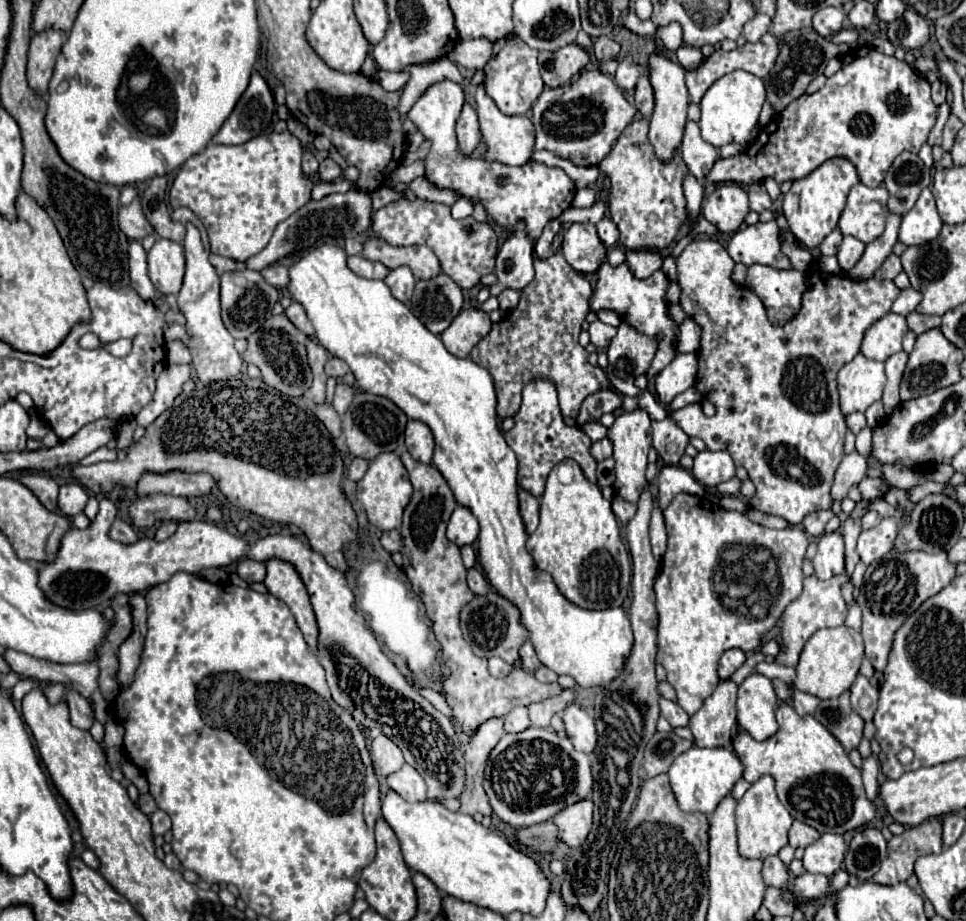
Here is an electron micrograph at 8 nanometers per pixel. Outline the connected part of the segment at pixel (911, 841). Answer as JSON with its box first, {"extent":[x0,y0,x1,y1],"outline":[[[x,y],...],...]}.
{"extent":[872,819,942,885],"outline":[[[928,819],[916,827],[908,827],[902,835],[888,841],[888,857],[872,881],[880,885],[896,885],[912,875],[914,861],[920,855],[940,853],[942,825],[940,819]]]}

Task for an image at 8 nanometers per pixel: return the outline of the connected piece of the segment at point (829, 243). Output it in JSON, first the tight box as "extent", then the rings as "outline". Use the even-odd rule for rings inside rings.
{"extent":[820,229,842,255],"outline":[[[834,229],[834,231],[820,243],[822,255],[836,255],[836,253],[838,253],[838,247],[840,247],[840,241],[842,241],[842,233],[840,233],[840,229]]]}

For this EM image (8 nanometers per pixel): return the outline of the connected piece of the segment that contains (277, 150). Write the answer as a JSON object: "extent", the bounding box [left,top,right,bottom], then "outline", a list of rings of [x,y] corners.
{"extent":[168,131,312,261],"outline":[[[284,131],[284,133],[268,133],[254,137],[252,141],[246,141],[244,145],[214,145],[210,143],[202,153],[190,157],[178,171],[168,199],[170,205],[176,207],[188,207],[196,213],[196,217],[204,223],[212,253],[224,255],[234,261],[246,261],[248,257],[260,253],[264,249],[276,229],[276,225],[284,219],[288,219],[294,211],[298,211],[302,205],[310,201],[312,181],[308,181],[300,169],[304,147],[300,141]]]}

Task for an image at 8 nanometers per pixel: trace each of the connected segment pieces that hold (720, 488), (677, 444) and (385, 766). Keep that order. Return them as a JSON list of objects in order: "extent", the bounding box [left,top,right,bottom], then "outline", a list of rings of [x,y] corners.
[{"extent":[717,477,741,495],"outline":[[[734,477],[717,485],[717,491],[722,495],[738,495],[740,493],[741,481]]]},{"extent":[652,417,690,465],"outline":[[[672,417],[652,423],[652,445],[668,465],[678,465],[690,437],[676,425]]]},{"extent":[370,735,404,777],"outline":[[[378,735],[372,741],[370,757],[378,777],[388,777],[390,773],[398,771],[404,765],[404,755],[396,743],[392,743],[386,735]]]}]

